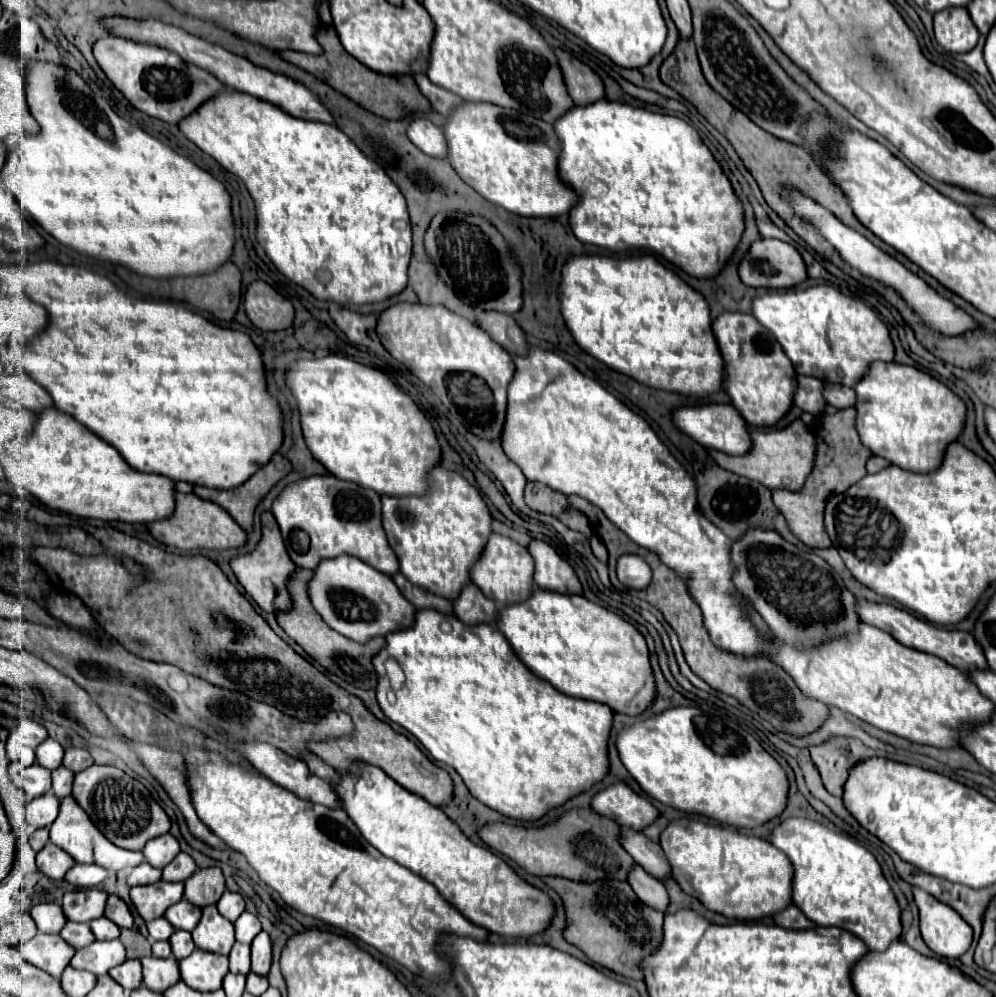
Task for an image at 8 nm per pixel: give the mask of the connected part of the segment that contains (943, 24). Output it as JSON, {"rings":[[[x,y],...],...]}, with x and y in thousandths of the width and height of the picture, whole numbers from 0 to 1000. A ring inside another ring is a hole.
{"rings":[[[958,6],[938,14],[938,34],[948,50],[960,54],[976,50],[984,36],[968,6]]]}

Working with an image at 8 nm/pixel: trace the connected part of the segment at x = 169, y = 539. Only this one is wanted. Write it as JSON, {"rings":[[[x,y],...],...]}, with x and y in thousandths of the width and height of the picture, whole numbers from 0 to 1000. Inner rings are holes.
{"rings":[[[177,493],[177,514],[173,520],[149,526],[151,536],[167,546],[181,552],[199,552],[199,550],[213,550],[213,552],[229,552],[229,550],[243,550],[249,544],[249,536],[223,512],[219,506],[211,502],[203,502],[197,495],[183,495]]]}

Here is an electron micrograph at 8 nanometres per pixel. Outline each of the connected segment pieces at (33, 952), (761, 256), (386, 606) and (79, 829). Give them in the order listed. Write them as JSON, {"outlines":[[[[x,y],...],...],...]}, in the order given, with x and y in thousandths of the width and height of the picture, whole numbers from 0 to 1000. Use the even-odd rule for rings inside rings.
{"outlines":[[[[38,935],[32,943],[18,949],[24,963],[54,981],[60,981],[64,971],[70,967],[76,953],[64,945],[58,937],[42,937]]],[[[767,239],[757,243],[751,255],[745,259],[743,279],[745,283],[749,283],[749,287],[757,287],[757,289],[795,289],[805,285],[811,279],[811,275],[803,253],[795,245]]],[[[339,558],[335,562],[323,562],[315,574],[315,584],[311,584],[311,600],[315,610],[327,620],[327,626],[335,628],[341,636],[357,644],[369,644],[376,638],[388,638],[404,628],[416,628],[418,610],[402,596],[396,582],[382,576],[373,568],[365,566],[355,558]],[[337,598],[349,598],[349,602],[339,602]]],[[[66,798],[60,806],[60,816],[54,822],[54,826],[50,828],[50,845],[60,849],[64,855],[68,855],[76,865],[84,865],[84,867],[94,865],[106,873],[122,873],[129,869],[135,871],[145,865],[143,855],[122,853],[122,851],[110,847],[108,841],[102,841],[102,835],[90,824],[90,820],[86,820],[86,814],[78,808],[78,804],[74,804],[72,798]]]]}

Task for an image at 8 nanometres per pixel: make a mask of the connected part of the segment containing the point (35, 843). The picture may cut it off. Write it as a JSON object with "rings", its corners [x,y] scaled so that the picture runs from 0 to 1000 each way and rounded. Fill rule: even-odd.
{"rings":[[[38,830],[30,837],[30,849],[32,853],[42,853],[42,849],[48,845],[48,830]]]}

